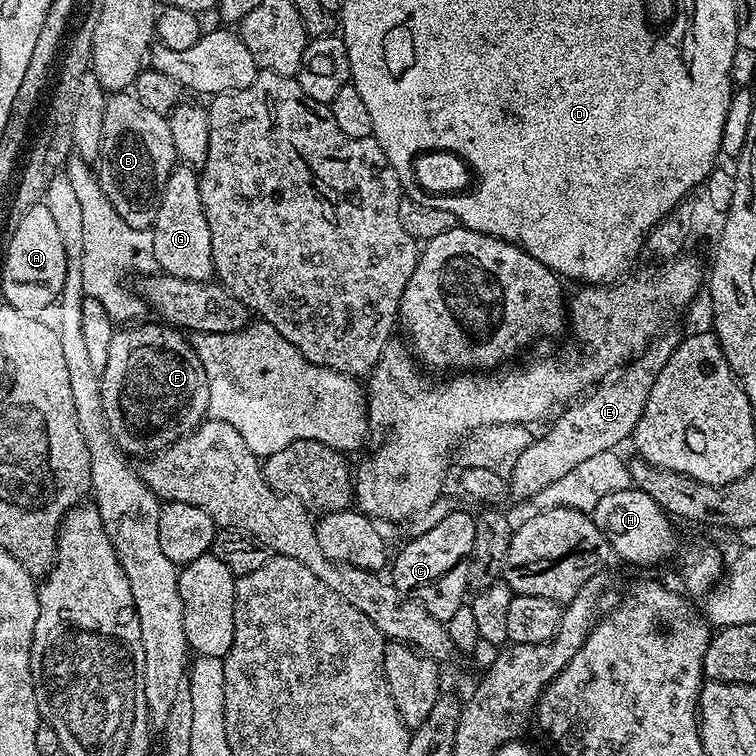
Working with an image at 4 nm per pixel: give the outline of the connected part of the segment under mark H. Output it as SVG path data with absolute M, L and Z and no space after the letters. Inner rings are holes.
M635 486L606 494L590 513L602 530L613 553L628 564L656 564L668 560L676 552L676 528L673 517L664 512L642 489Z

